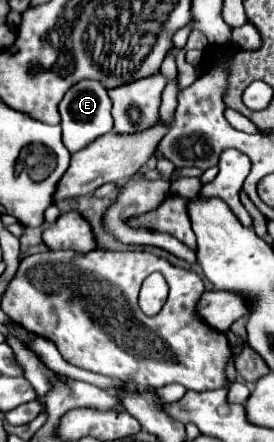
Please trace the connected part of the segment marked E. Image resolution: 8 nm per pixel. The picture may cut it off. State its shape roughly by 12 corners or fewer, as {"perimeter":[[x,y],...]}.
{"perimeter":[[79,81],[59,103],[63,143],[75,153],[113,129],[99,81]]}

